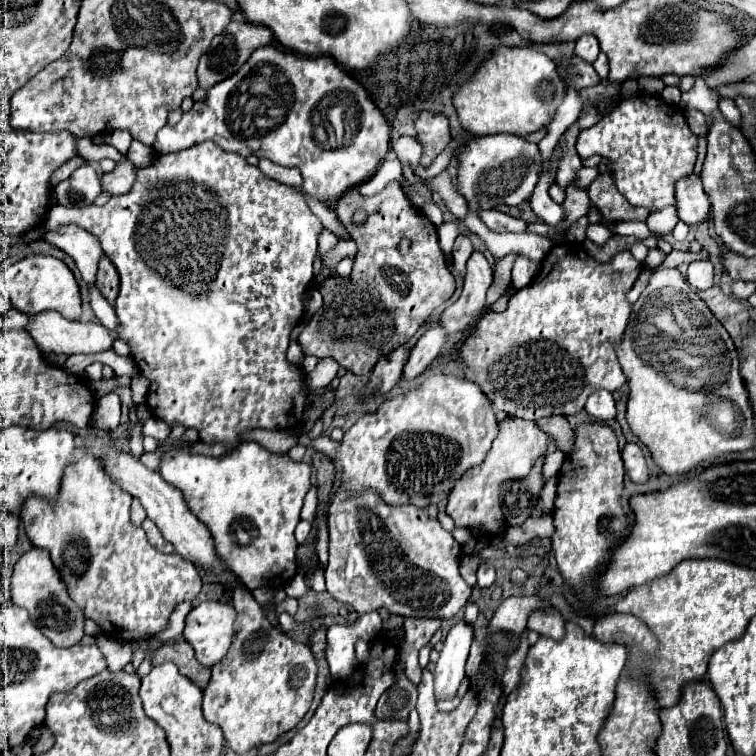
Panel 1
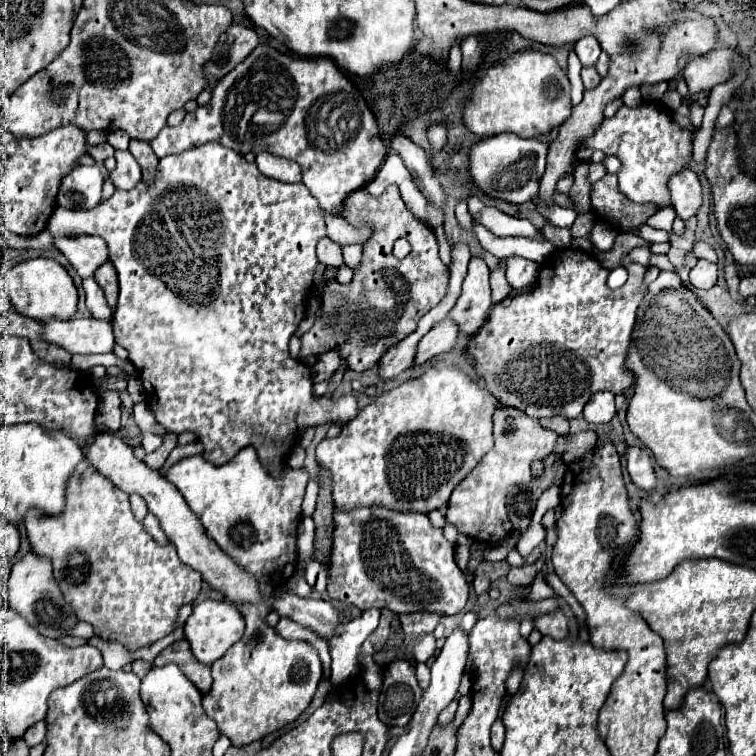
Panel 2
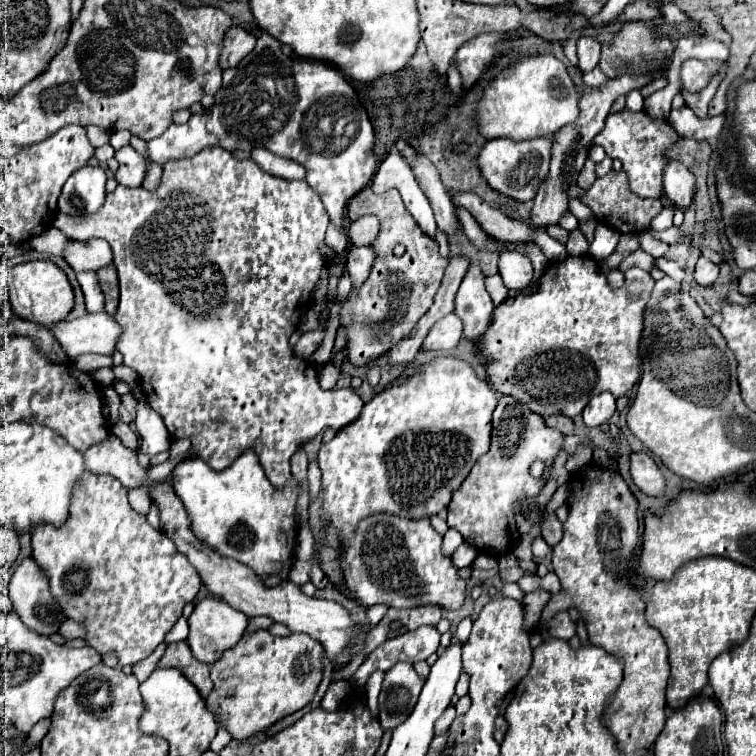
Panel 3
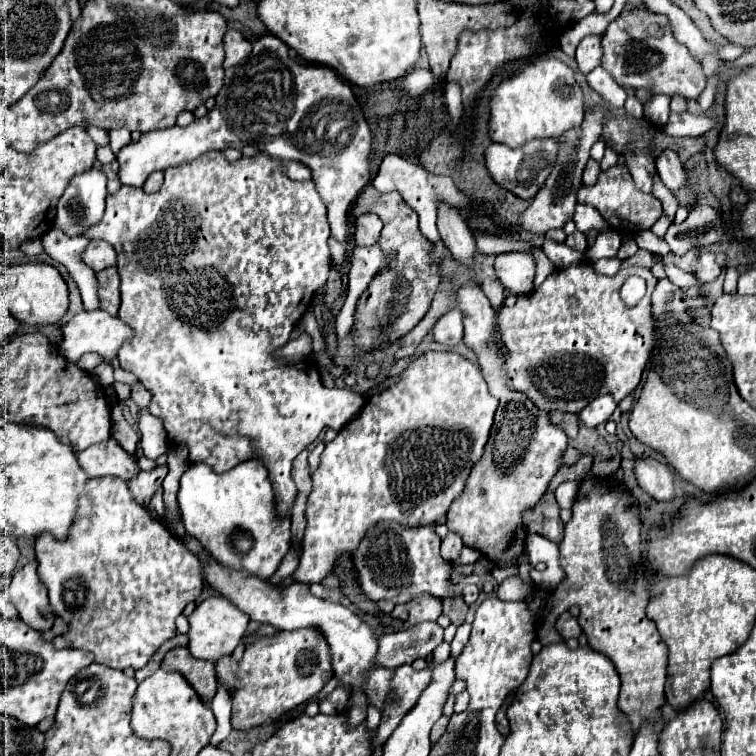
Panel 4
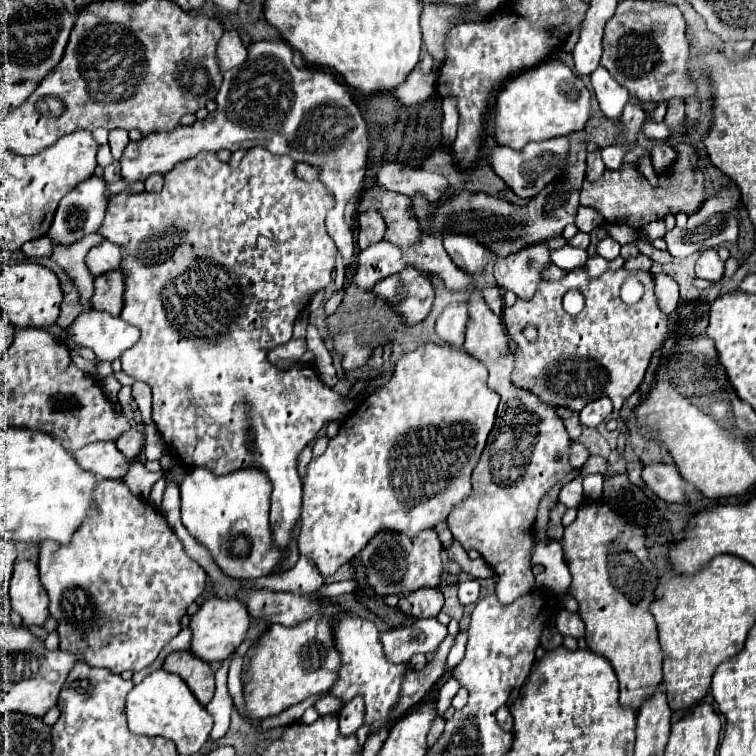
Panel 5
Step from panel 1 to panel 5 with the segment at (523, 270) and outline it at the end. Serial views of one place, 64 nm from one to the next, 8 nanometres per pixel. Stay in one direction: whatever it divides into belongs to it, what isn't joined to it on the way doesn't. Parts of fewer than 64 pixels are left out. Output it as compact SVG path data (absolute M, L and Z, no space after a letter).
M546 244L530 246L514 256L496 258L494 276L498 286L512 290L518 298L528 300L544 282L542 272L550 266L550 250Z

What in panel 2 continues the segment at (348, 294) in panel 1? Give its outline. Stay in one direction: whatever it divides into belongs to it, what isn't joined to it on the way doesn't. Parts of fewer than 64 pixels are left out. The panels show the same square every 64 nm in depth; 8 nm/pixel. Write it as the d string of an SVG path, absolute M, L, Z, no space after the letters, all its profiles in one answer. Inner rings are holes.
M390 186L380 196L372 196L362 188L356 190L356 194L346 198L342 216L352 226L372 222L374 236L364 244L364 262L354 272L352 282L342 286L332 280L324 286L322 308L314 326L302 336L300 358L340 346L340 356L346 364L356 372L364 372L372 368L390 346L412 334L418 320L440 302L448 286L448 268L438 258L438 242L434 232L412 216L396 186ZM398 238L406 238L412 246L404 260L398 260L392 254L392 246Z

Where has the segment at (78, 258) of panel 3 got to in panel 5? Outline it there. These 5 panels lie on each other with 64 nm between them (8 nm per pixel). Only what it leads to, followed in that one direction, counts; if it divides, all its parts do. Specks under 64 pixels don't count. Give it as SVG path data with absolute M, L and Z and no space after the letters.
M104 240L102 244L94 246L86 254L86 266L94 276L100 276L108 270L116 270L120 266L120 258L122 258L120 246L116 246L114 242Z

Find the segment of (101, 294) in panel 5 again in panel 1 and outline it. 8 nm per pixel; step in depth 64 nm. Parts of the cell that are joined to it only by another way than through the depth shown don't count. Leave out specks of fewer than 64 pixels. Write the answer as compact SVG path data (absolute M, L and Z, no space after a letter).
M106 256L100 260L100 268L96 274L96 286L100 288L100 292L108 300L108 304L114 306L114 300L116 300L118 288L120 288L120 280L118 280L118 270L112 266L112 262Z

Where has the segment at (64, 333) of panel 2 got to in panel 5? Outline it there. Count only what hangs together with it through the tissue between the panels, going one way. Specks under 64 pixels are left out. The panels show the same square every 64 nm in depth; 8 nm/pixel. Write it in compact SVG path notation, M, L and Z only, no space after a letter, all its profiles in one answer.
M94 308L84 310L70 324L70 330L78 346L92 348L98 360L108 362L120 358L120 354L132 348L140 338L140 330L136 330L136 326Z

